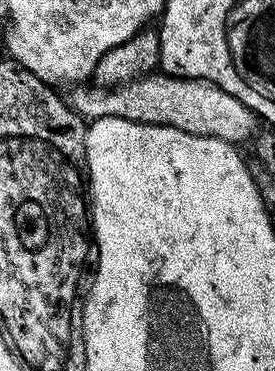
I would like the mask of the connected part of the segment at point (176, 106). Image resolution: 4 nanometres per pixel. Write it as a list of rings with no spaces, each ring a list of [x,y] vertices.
[[[154,72],[112,88],[100,84],[77,84],[70,90],[73,91],[67,94],[69,105],[86,120],[126,118],[152,126],[179,128],[195,136],[218,138],[234,144],[248,143],[259,126],[257,115],[247,108],[247,104],[223,92],[217,81],[209,78],[172,78],[170,74]]]

